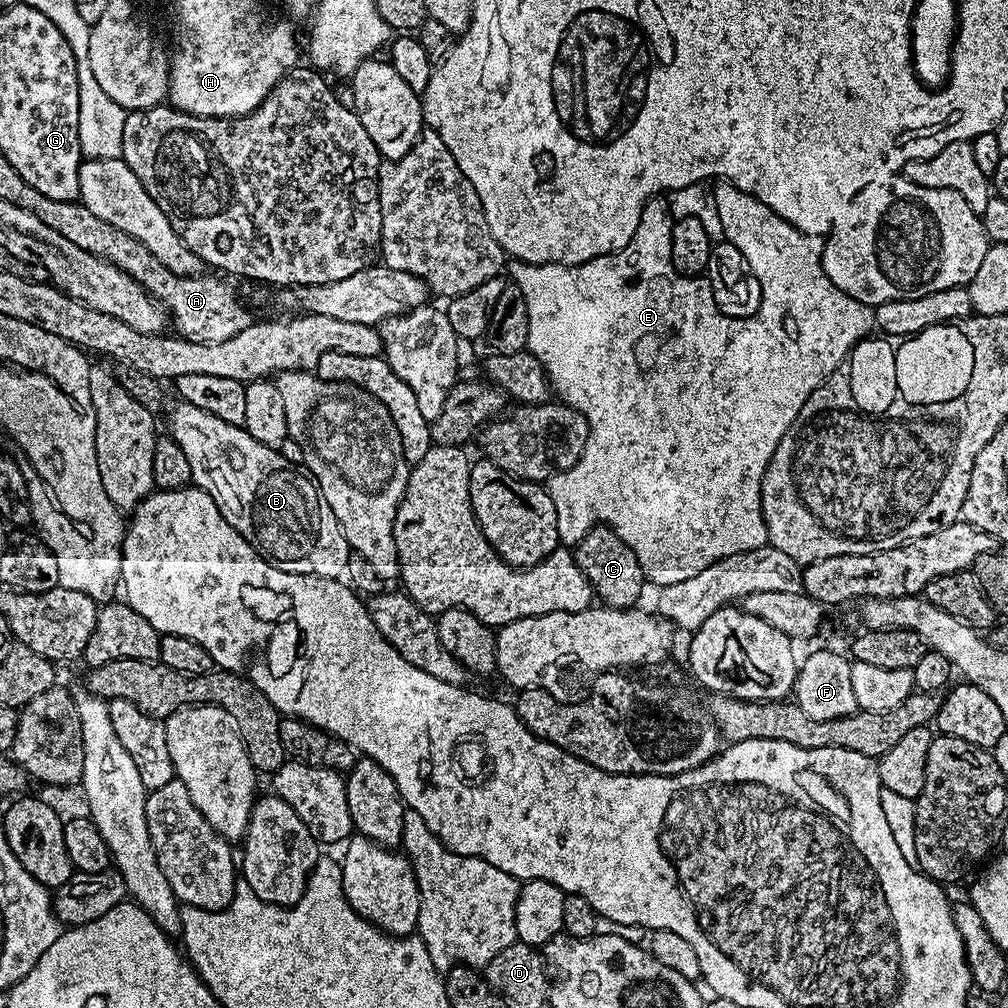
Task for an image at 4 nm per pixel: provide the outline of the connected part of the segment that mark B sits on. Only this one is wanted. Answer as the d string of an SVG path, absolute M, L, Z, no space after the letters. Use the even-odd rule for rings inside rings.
M177 405L170 434L190 461L192 484L214 498L222 518L278 570L343 577L350 557L348 539L311 475L287 461L281 449L258 442L243 426L222 422L198 406Z

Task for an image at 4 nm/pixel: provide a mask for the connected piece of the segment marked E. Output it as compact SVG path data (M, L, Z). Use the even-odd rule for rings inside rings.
M720 182L720 183L717 183L717 184L720 184L720 185L718 185L718 186L717 186L717 187L716 187L716 186L715 186L715 188L714 188L714 193L715 193L715 196L716 196L716 202L717 202L717 206L718 206L718 215L719 215L719 217L720 217L720 219L721 219L721 222L722 222L722 230L723 230L723 231L724 231L724 239L725 239L725 240L729 240L729 241L730 241L730 242L731 242L731 244L739 244L739 245L741 245L741 246L749 246L749 245L748 245L748 244L764 244L764 272L760 272L760 273L758 273L758 274L757 274L757 276L756 276L756 280L757 280L757 282L758 282L758 283L760 283L760 285L758 285L758 291L759 291L759 293L760 293L760 308L759 308L759 309L758 309L758 310L757 310L757 311L756 311L756 313L755 313L755 314L753 314L753 316L745 316L745 317L743 317L743 316L727 316L727 315L726 315L726 314L722 314L722 313L721 313L721 312L720 312L720 311L719 311L719 310L718 310L718 306L717 306L717 305L716 305L716 303L715 303L715 302L714 302L714 294L713 294L713 293L712 293L712 287L711 287L711 286L710 286L710 282L709 282L709 281L708 281L708 279L707 279L707 278L701 278L701 277L700 277L700 276L680 276L680 275L679 275L679 274L677 274L677 272L676 272L676 271L675 271L675 270L674 270L674 266L673 266L673 265L672 265L672 247L671 247L671 246L670 246L670 238L671 238L671 237L672 237L672 225L673 225L673 223L674 223L674 219L673 219L673 216L672 216L672 215L671 215L671 213L670 213L670 212L669 212L669 210L668 210L668 202L667 202L667 199L665 199L665 197L664 197L664 196L663 196L663 195L660 195L660 194L657 194L657 195L655 195L655 196L652 196L652 197L650 197L650 198L649 198L649 199L648 199L648 201L647 201L647 202L646 202L646 206L645 206L645 207L644 207L644 209L643 209L643 210L642 210L642 218L641 218L641 219L640 219L640 221L639 221L639 222L638 222L638 230L634 230L634 238L630 238L630 242L629 242L629 243L628 243L628 245L627 245L627 246L625 246L625 247L624 247L624 248L623 248L623 249L622 249L622 250L618 250L618 251L617 251L617 252L611 252L611 253L610 253L610 255L608 255L608 256L599 256L599 257L598 257L598 258L594 258L594 259L593 259L593 260L592 260L592 261L591 261L591 262L590 262L590 263L589 263L589 264L573 264L573 265L571 265L571 266L569 266L569 265L566 265L566 264L527 264L527 263L526 263L526 262L525 262L525 261L524 261L524 260L512 260L512 261L511 261L511 263L509 263L509 264L508 264L508 265L507 265L507 268L506 268L506 272L507 272L507 275L508 275L508 276L509 276L509 277L511 277L511 279L512 279L512 280L513 280L513 281L514 281L514 283L516 283L516 285L517 285L517 286L518 286L518 290L522 290L522 298L526 298L526 310L527 310L527 311L528 311L528 313L529 313L529 314L530 314L530 330L529 330L529 331L528 331L528 346L527 346L527 351L530 351L530 352L532 352L532 353L533 353L533 354L534 354L534 358L538 358L538 362L542 362L542 366L543 366L543 367L544 367L544 369L545 369L545 370L546 370L546 374L547 374L547 375L548 375L548 383L549 383L549 385L550 385L550 388L551 388L551 391L552 391L552 392L553 392L553 393L555 393L555 395L556 395L556 392L557 392L557 394L558 394L558 395L560 395L560 396L557 396L557 397L559 397L559 399L560 399L560 400L561 400L561 401L563 401L563 403L565 403L565 404L568 404L568 405L569 405L569 406L571 406L571 408L573 408L573 409L574 409L574 410L578 410L578 411L579 411L579 412L581 412L581 414L582 414L582 415L583 415L583 416L584 416L584 417L585 417L585 418L586 418L586 422L587 422L587 423L588 423L588 425L589 425L589 426L590 426L590 434L589 434L589 435L588 435L588 441L587 441L587 442L586 442L586 450L585 450L585 451L584 451L584 453L583 453L583 454L582 454L582 458L578 458L578 462L577 462L577 463L576 463L576 464L575 464L575 465L574 465L574 466L570 466L570 470L566 470L566 471L565 471L565 472L559 472L559 473L558 473L558 474L554 474L554 475L553 475L553 476L552 476L552 477L550 477L550 478L549 478L549 480L547 480L547 481L546 481L546 487L547 487L547 489L548 489L548 493L549 493L549 494L550 494L550 502L554 502L554 514L558 514L558 534L559 534L559 535L560 535L560 543L561 543L561 545L564 545L564 546L574 546L574 545L576 545L576 544L577 544L577 542L579 542L579 541L580 541L580 539L581 539L581 538L583 538L583 536L585 536L585 535L586 535L586 534L587 534L587 533L588 533L588 531L589 531L589 530L590 530L590 529L591 529L591 528L594 528L594 527L597 527L597 526L603 526L603 527L605 527L605 528L613 528L613 530L615 530L615 531L616 531L616 533L617 533L617 534L618 534L618 538L622 538L622 542L626 542L626 546L630 546L630 550L634 550L634 555L635 555L635 556L636 556L636 557L637 557L637 558L638 558L638 562L639 562L639 563L640 563L640 565L641 565L641 566L642 566L642 574L643 574L643 575L644 575L644 578L645 578L645 581L647 581L647 583L648 583L648 584L649 584L649 585L652 585L652 584L656 584L656 585L655 585L655 586L659 586L659 587L660 587L660 588L665 588L665 587L666 587L666 586L670 586L670 585L671 585L671 584L673 584L673 583L674 583L674 582L686 582L686 578L694 578L694 574L702 574L702 570L706 570L706 566L714 566L714 565L715 565L715 564L716 564L716 563L717 563L717 562L718 562L718 561L719 561L719 560L721 560L721 559L722 559L722 558L730 558L730 557L731 557L731 556L733 556L733 555L734 555L734 554L738 554L738 553L739 553L739 552L749 552L749 551L750 551L750 550L758 550L758 549L759 549L759 548L763 548L763 547L765 547L765 545L767 545L767 544L768 544L768 531L767 531L767 530L766 530L766 522L765 522L765 521L764 521L764 515L763 515L763 514L762 514L762 510L761 510L761 509L760 509L760 495L761 495L761 494L762 494L762 478L763 478L763 477L764 477L764 475L765 475L765 474L766 474L766 466L767 466L767 465L768 465L768 463L769 463L769 462L770 462L770 458L771 458L771 457L772 457L772 455L773 455L773 454L774 454L774 450L775 450L775 449L776 449L776 447L777 447L777 446L778 446L778 442L779 442L779 441L780 441L780 439L781 439L781 438L782 438L782 434L786 434L786 430L787 430L787 429L788 429L788 427L789 427L789 426L791 426L791 424L793 424L793 422L795 422L795 420L796 420L796 419L797 419L797 418L798 418L798 414L799 414L799 413L800 413L800 411L801 411L801 410L802 410L802 406L803 406L803 405L804 405L804 403L805 403L805 402L806 402L806 401L808 401L808 399L809 399L809 398L810 398L810 394L814 394L814 390L815 390L815 389L816 389L816 388L818 388L818 387L820 387L820 385L821 385L821 384L823 384L823 383L824 383L824 381L825 381L825 380L828 380L828 379L829 379L829 378L831 378L831 376L832 376L832 375L833 375L833 374L834 374L834 370L835 370L835 369L836 369L836 367L837 367L837 366L838 366L838 365L840 365L840 364L841 364L841 362L843 362L843 361L844 361L844 360L847 360L847 358L848 358L848 353L849 353L849 352L851 352L851 351L852 351L852 348L853 348L853 346L854 346L854 345L855 345L855 344L856 344L856 343L857 343L857 342L858 342L858 341L859 341L859 340L860 340L860 339L862 339L862 338L864 338L864 337L867 337L867 336L868 336L868 335L869 335L869 333L871 333L871 332L868 332L868 331L870 331L870 330L871 330L871 331L873 331L873 328L874 328L874 312L873 312L873 309L872 309L872 308L871 308L871 307L869 307L869 305L866 305L866 304L863 304L863 303L862 303L862 302L858 302L858 301L857 301L857 300L855 300L855 299L854 299L854 298L850 298L850 294L846 294L846 293L845 293L845 292L843 292L843 291L842 291L842 290L838 290L838 286L834 286L834 282L830 282L830 278L829 278L829 277L828 277L828 275L827 275L827 274L826 274L826 270L825 270L825 269L824 269L824 240L823 240L823 239L821 239L821 237L819 237L819 236L811 236L811 235L810 235L810 234L806 234L806 233L805 233L805 232L799 232L799 231L798 231L798 229L797 229L797 228L795 228L795 227L794 227L794 226L790 226L790 222L786 222L786 221L785 221L785 220L783 220L783 218L781 218L781 216L779 216L779 215L778 215L778 214L774 214L774 210L770 210L770 209L769 209L769 208L767 208L767 207L766 207L766 205L765 205L765 204L763 204L763 203L762 203L762 202L758 202L758 198L754 198L754 197L753 197L753 196L751 196L751 195L750 195L750 194L746 194L746 193L745 193L745 192L743 192L743 191L742 191L742 190L738 190L738 186L734 186L734 185L733 185L733 184L729 184L729 183L727 183L727 182ZM580 376L585 376L585 380L584 380L584 388L585 388L585 390L586 390L586 391L588 391L588 392L584 392L584 393L582 393L582 394L581 394L581 396L580 396L580 388L579 388L579 386L578 386L578 385L576 385L576 383L578 383L578 382L579 382L579 380L580 380Z

